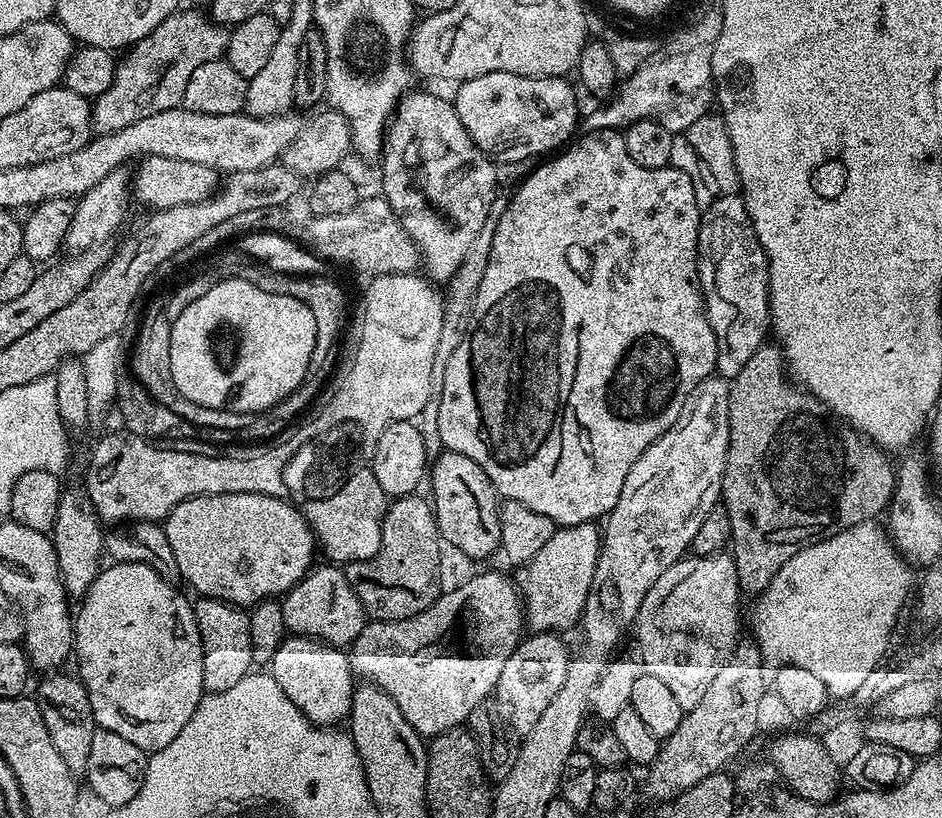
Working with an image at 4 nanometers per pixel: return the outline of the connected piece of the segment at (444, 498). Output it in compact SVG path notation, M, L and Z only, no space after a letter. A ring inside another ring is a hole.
M447 450L435 457L430 464L430 484L432 480L431 503L434 505L436 514L436 525L440 531L441 541L452 548L457 548L464 556L472 560L484 560L500 546L500 504L496 495L496 488L486 478L482 466L478 462L470 462L466 454L449 452Z

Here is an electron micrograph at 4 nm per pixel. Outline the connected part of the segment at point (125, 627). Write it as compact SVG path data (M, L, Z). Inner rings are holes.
M112 562L109 565L109 568L108 565L101 567L93 584L88 588L88 592L79 601L79 604L81 603L80 612L78 608L74 616L74 652L77 657L80 655L81 660L78 679L84 683L84 689L90 698L90 710L94 714L97 725L106 730L114 730L114 734L122 734L122 738L126 738L126 742L134 742L134 746L138 746L145 754L151 754L170 746L170 742L174 742L174 738L178 738L182 726L186 726L186 722L190 722L194 710L198 710L198 702L206 695L202 682L202 654L204 651L196 621L196 609L193 601L191 599L188 601L176 589L177 585L173 581L163 580L150 566L123 562Z

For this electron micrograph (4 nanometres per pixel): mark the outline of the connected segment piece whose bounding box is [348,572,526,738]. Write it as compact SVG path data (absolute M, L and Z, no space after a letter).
M484 572L481 576L472 576L465 584L460 584L457 588L441 591L441 594L435 602L426 610L422 610L422 614L414 614L407 616L401 620L372 620L365 623L362 634L358 634L358 638L350 646L348 652L348 661L352 667L353 673L361 681L377 684L382 690L386 690L386 694L390 694L390 698L394 698L394 702L398 702L398 710L402 710L402 714L406 714L406 722L410 722L410 726L414 726L414 730L425 738L440 736L446 730L461 727L467 721L470 710L474 710L474 706L485 703L495 693L498 678L502 678L502 666L506 666L506 658L510 658L510 654L514 654L514 650L518 647L522 639L520 627L525 627L525 613L522 611L522 597L518 591L513 577L511 575L503 576L500 572Z

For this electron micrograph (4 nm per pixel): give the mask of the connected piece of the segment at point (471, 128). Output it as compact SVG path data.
M505 72L482 74L482 78L470 78L457 87L460 89L457 90L456 96L454 95L456 113L462 126L466 128L466 134L470 134L470 138L475 144L487 156L492 157L493 161L499 162L501 165L503 165L502 163L516 164L519 160L530 159L531 156L541 155L540 157L543 157L563 145L573 135L571 132L578 128L578 116L576 120L577 89L575 87L572 89L567 84L568 82L562 76L519 76Z

